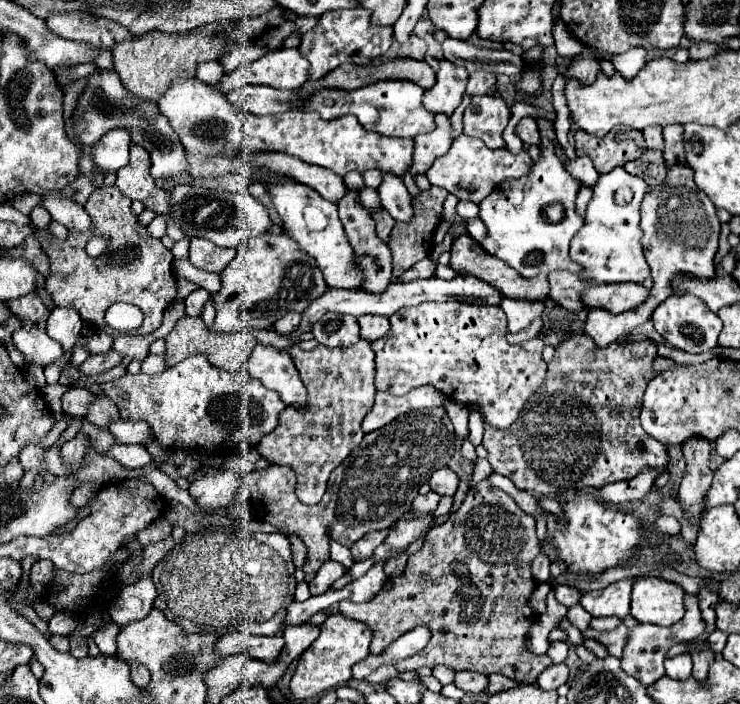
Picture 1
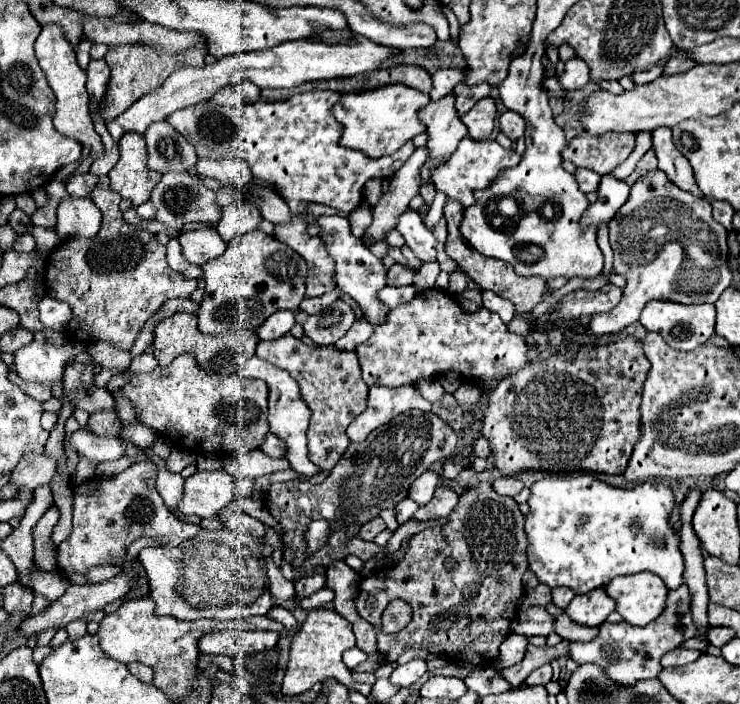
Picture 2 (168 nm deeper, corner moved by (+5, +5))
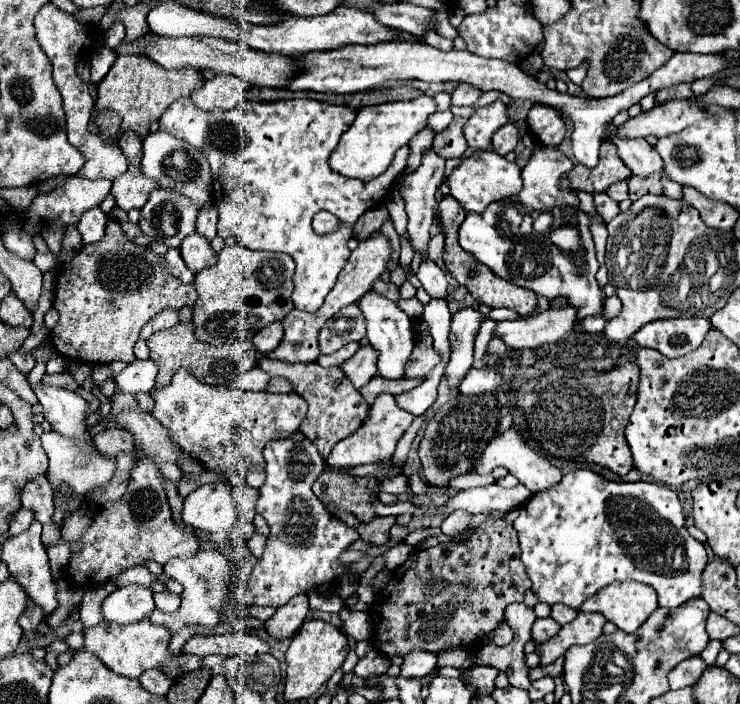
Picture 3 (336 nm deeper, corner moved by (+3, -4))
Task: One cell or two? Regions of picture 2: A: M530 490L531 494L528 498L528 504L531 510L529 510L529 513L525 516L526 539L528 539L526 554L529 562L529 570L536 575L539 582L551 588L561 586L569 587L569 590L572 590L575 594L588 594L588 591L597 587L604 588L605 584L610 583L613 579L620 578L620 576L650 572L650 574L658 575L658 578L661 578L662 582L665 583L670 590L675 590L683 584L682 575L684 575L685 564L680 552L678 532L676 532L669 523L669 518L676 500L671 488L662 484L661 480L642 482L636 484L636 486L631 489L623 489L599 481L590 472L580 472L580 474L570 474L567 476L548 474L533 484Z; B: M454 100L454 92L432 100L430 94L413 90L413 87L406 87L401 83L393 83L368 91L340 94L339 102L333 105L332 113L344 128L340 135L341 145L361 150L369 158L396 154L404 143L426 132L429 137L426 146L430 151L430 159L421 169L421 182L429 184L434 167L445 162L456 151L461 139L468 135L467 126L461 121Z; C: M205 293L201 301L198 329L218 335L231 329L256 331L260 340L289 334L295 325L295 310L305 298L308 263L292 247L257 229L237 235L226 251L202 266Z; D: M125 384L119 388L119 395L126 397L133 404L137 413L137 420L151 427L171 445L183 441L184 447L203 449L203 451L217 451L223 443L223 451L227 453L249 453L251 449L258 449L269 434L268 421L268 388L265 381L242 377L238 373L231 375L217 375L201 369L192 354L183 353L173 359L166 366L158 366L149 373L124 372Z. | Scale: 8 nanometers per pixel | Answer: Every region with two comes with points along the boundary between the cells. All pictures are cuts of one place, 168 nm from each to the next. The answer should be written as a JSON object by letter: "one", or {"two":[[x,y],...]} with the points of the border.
{"A":"one","B":{"two":[[431,100],[417,112],[418,119],[425,126],[426,131]]},"C":{"two":[[294,311],[279,309],[273,312],[256,330]]},"D":"one"}

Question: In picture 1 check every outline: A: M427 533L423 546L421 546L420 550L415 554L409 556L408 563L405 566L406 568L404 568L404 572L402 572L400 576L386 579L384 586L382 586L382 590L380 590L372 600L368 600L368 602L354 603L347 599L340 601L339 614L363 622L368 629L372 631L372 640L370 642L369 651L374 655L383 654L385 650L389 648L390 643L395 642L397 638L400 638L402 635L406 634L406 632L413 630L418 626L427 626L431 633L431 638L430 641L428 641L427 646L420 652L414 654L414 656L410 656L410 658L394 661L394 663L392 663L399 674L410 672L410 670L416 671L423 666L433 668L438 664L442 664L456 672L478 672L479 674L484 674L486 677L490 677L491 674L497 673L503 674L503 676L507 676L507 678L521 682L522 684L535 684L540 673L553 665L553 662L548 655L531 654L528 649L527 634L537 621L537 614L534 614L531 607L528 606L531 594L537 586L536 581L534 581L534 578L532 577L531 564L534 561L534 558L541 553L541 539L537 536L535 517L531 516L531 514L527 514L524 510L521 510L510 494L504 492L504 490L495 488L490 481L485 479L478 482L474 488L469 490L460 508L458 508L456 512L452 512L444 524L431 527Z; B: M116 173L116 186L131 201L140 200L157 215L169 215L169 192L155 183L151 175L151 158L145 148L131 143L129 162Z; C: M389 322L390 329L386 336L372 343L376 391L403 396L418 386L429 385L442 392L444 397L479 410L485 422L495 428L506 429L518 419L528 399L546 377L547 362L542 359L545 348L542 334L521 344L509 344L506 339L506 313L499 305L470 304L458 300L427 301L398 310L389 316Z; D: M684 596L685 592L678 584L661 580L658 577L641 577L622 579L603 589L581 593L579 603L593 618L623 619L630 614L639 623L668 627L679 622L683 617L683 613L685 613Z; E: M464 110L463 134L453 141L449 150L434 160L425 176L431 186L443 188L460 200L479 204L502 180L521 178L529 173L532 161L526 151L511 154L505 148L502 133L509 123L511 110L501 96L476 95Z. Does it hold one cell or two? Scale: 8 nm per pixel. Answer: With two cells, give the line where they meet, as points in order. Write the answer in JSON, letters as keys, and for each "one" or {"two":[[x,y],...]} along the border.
{"A":"one","B":"one","C":"one","D":{"two":[[635,579],[631,584],[630,590],[630,613]]},"E":{"two":[[463,133],[468,136],[477,137],[487,147],[504,147]]}}

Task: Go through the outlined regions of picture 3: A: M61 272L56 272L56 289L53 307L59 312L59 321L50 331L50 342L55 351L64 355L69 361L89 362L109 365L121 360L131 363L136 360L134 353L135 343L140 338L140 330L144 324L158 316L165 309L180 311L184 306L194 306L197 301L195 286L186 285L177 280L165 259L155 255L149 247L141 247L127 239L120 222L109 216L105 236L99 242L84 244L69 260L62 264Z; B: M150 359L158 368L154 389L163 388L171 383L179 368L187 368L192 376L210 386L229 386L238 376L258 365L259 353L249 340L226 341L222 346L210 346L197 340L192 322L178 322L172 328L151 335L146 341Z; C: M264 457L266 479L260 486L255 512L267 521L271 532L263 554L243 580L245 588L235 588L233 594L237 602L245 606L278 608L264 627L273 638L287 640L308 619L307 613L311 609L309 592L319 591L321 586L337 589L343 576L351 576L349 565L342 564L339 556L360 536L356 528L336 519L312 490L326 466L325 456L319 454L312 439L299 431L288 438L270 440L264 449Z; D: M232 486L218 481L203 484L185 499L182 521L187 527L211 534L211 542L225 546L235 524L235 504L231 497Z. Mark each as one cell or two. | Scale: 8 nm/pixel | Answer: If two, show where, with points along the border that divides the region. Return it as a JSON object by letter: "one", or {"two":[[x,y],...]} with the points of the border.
{"A":"one","B":"one","C":{"two":[[307,595],[294,595],[278,609]]},"D":"one"}

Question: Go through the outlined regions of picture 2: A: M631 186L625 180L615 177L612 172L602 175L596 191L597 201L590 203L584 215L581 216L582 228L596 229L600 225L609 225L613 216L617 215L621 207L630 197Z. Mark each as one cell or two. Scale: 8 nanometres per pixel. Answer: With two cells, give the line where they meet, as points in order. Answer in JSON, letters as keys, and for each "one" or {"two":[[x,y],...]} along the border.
{"A":"one"}

